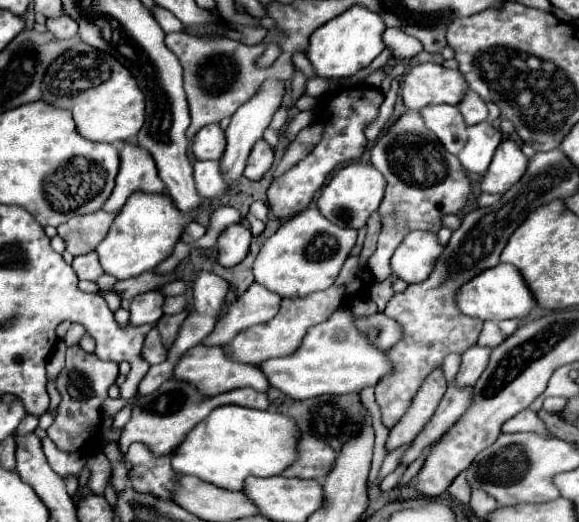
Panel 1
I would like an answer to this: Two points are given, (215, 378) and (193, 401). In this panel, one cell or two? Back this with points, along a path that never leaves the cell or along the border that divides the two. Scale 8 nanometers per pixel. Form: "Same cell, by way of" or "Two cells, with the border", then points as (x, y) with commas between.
Two cells, with the border (176, 380), (191, 382), (197, 388), (197, 391), (200, 391), (205, 397), (216, 397), (218, 394), (228, 393), (230, 392), (230, 390), (241, 388)

